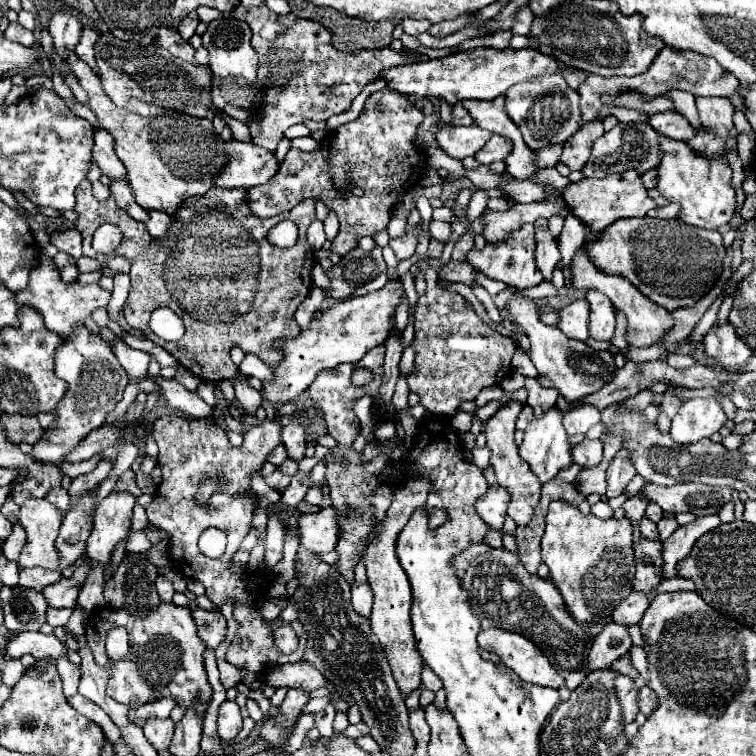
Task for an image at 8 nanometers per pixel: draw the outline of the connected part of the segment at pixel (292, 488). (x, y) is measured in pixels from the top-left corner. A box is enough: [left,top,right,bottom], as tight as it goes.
[279,473,309,507]

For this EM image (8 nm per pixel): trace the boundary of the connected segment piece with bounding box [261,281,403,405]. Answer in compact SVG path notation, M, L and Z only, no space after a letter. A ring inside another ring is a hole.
M387 281L387 285L379 291L373 291L373 293L361 295L361 297L351 297L351 299L345 299L345 301L339 301L339 303L331 305L329 309L325 309L321 313L319 319L311 319L309 327L303 329L295 339L275 343L275 349L283 353L283 361L273 369L275 377L271 381L263 381L261 397L267 399L273 405L289 403L289 401L297 399L303 391L307 391L307 387L313 383L313 379L319 371L333 369L339 363L357 363L367 351L371 351L373 347L385 343L385 339L389 337L389 329L391 329L391 317L395 315L395 307L399 305L401 295L403 295L401 281Z

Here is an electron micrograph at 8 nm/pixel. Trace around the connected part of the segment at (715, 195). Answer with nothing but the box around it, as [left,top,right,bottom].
[657,135,735,229]

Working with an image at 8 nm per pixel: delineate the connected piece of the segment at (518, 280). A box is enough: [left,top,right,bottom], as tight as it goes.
[467,223,543,289]

